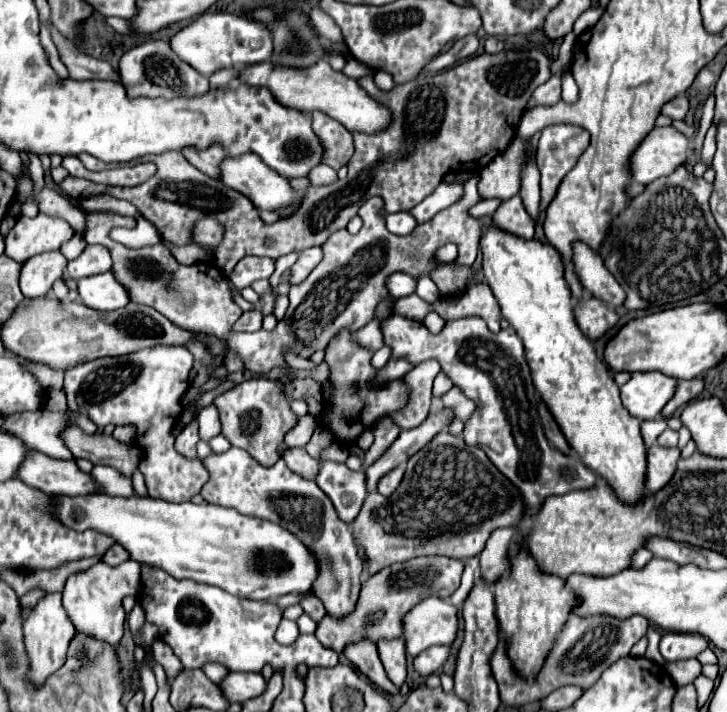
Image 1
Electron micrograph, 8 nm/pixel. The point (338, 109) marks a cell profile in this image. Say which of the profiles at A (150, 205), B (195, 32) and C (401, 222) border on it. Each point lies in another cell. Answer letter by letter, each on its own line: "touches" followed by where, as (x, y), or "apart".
A: touches (378, 101)
B: touches (255, 63)
C: apart

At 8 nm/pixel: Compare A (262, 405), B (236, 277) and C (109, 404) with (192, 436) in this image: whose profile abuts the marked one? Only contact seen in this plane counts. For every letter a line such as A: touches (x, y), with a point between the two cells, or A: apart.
A: apart
B: apart
C: touches (179, 453)

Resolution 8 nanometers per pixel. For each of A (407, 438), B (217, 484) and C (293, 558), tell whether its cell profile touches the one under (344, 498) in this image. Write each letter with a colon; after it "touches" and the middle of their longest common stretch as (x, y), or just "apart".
A: touches (365, 481)
B: touches (332, 504)
C: apart

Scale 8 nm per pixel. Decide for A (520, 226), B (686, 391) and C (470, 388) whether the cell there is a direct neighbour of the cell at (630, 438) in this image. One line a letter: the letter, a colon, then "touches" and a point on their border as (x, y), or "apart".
A: touches (510, 232)
B: apart
C: touches (526, 360)

